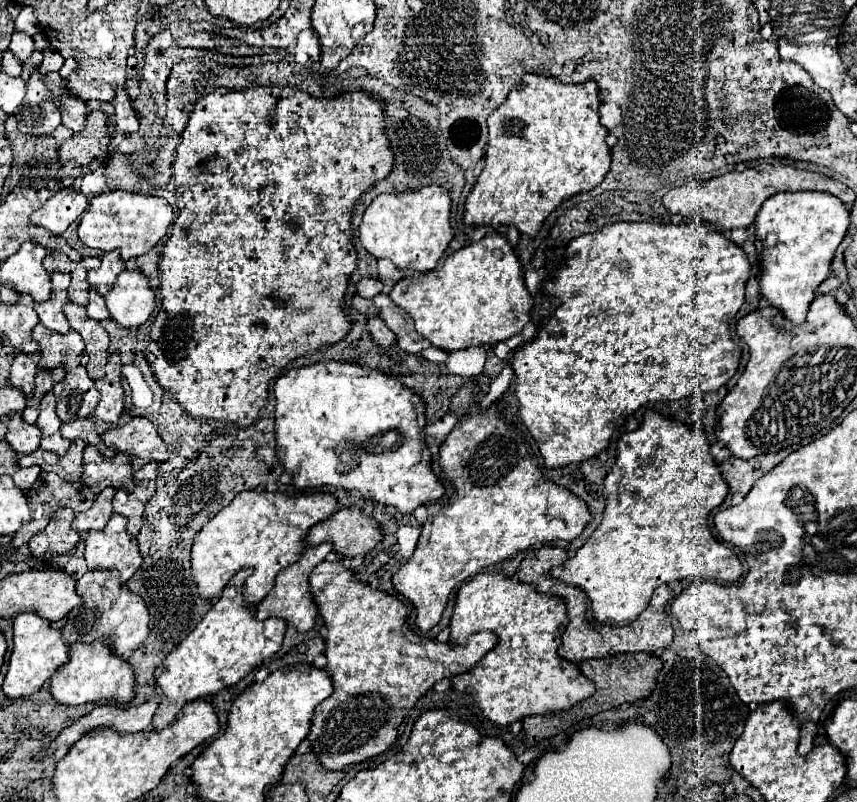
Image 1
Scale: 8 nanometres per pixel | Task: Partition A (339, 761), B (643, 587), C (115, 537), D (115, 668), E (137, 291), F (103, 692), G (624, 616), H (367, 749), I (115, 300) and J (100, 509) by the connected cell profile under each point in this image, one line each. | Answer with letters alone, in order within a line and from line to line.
A H
B G
C
D F
E I
J

